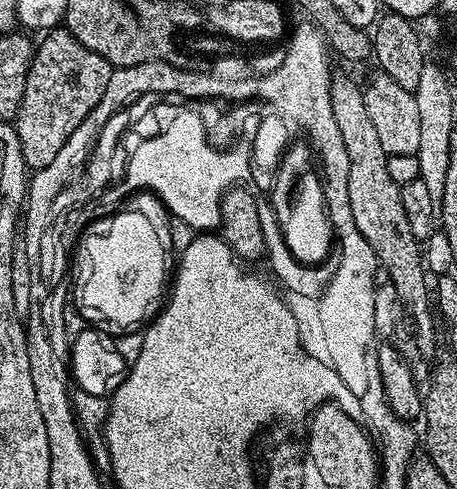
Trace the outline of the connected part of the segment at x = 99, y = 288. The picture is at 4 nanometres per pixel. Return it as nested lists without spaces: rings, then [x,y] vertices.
[[[138,192],[131,198],[134,199],[123,210],[96,219],[83,232],[78,242],[78,271],[72,294],[84,309],[107,318],[114,326],[141,327],[160,309],[160,299],[172,274],[170,249],[174,238],[170,235],[172,218],[161,198],[149,192]]]

